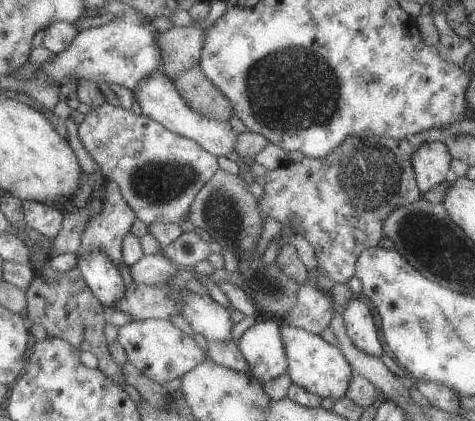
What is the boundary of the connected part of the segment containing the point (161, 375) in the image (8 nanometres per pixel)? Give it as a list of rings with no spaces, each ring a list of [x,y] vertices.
[[[134,320],[119,327],[117,339],[125,350],[129,361],[133,362],[148,378],[161,385],[175,380],[175,378],[182,378],[208,358],[203,353],[203,348],[199,346],[199,342],[195,342],[195,338],[192,336],[187,336],[171,320]]]

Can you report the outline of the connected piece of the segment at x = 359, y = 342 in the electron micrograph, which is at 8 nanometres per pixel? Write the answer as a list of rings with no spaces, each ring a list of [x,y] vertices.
[[[360,295],[349,302],[344,312],[348,334],[356,348],[365,354],[380,357],[385,350],[381,344],[381,336],[377,332],[375,316],[365,301],[366,299]]]

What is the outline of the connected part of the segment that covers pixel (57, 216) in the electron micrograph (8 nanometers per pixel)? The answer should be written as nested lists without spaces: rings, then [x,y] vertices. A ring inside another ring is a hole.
[[[25,200],[24,220],[30,228],[38,231],[49,240],[54,240],[63,228],[65,213],[61,209],[43,202]]]

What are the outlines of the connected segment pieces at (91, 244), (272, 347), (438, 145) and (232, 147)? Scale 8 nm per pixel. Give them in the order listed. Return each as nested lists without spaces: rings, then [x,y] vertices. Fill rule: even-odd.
[[[108,181],[105,186],[104,205],[100,213],[86,224],[77,254],[87,256],[87,252],[105,250],[105,254],[109,254],[109,258],[113,258],[113,262],[123,268],[123,238],[131,232],[133,222],[138,217],[125,200],[117,182]]]
[[[274,318],[261,320],[237,342],[251,366],[251,372],[263,382],[272,382],[289,373],[289,356],[281,335],[282,325]]]
[[[429,142],[413,156],[413,166],[418,173],[418,186],[423,194],[443,184],[452,176],[453,156],[443,142]]]
[[[156,72],[151,78],[145,78],[145,82],[141,82],[141,88],[134,92],[142,114],[153,118],[156,122],[161,122],[168,130],[199,142],[216,158],[228,157],[232,152],[237,153],[237,140],[241,132],[233,130],[231,124],[225,120],[212,120],[193,110],[181,96],[172,78],[167,77],[163,72]]]

